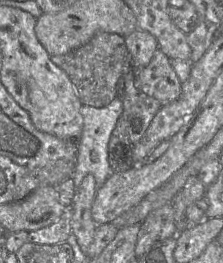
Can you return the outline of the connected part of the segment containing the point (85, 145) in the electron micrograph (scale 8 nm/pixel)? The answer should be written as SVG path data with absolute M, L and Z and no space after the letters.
M116 97L110 104L102 108L95 108L89 105L83 105L80 112L84 119L83 132L79 139L79 148L77 154L77 164L72 178L75 182L75 192L81 184L83 178L92 174L95 177L97 190L104 185L111 176L112 169L109 164L109 140L111 134L123 112L122 101Z

